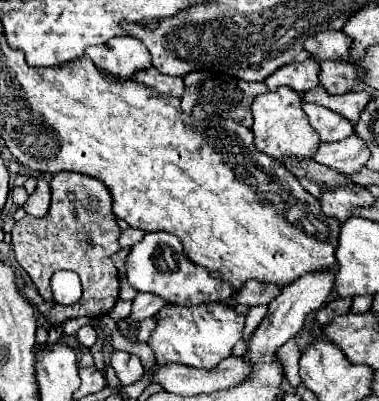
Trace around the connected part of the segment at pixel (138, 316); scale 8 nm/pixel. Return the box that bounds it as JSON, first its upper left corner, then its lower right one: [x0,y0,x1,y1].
[131,294,165,322]

